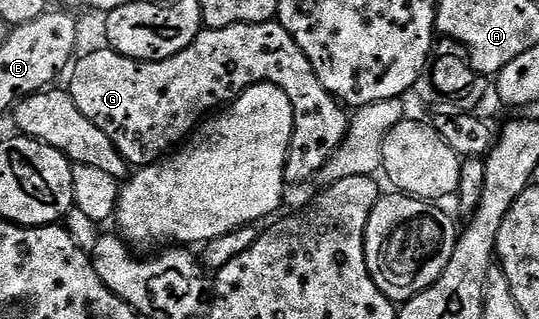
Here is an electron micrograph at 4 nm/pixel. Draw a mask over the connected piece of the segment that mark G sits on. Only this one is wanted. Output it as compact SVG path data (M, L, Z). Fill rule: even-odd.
M278 20L241 23L220 29L204 27L193 39L193 43L185 47L185 51L160 61L138 61L121 55L116 49L102 48L85 54L83 58L80 56L74 62L70 70L72 73L69 92L73 103L77 103L77 111L81 111L81 115L85 115L85 119L89 119L93 127L109 135L109 143L117 147L117 151L127 160L128 166L151 165L164 155L170 154L176 146L190 138L208 114L230 105L250 85L261 83L281 87L281 91L289 95L289 103L293 103L295 130L291 136L287 166L283 172L283 180L288 186L299 185L310 177L312 180L321 171L321 167L325 167L325 163L337 151L347 134L348 110L332 93L325 91L325 87L321 87L321 79L317 79L309 59L305 59L305 51L297 47L293 35L289 35L289 31L285 31L285 27L279 24Z

